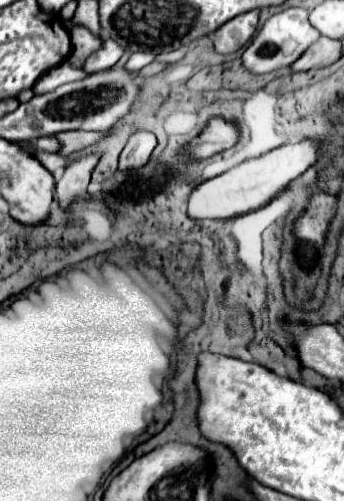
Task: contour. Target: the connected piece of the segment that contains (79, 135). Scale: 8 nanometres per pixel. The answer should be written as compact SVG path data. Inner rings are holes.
M73 130L73 132L59 132L55 134L57 140L61 140L63 148L61 148L61 156L67 156L71 152L77 152L77 150L83 150L91 144L97 144L101 142L103 138L107 138L111 132L83 132L83 130Z

